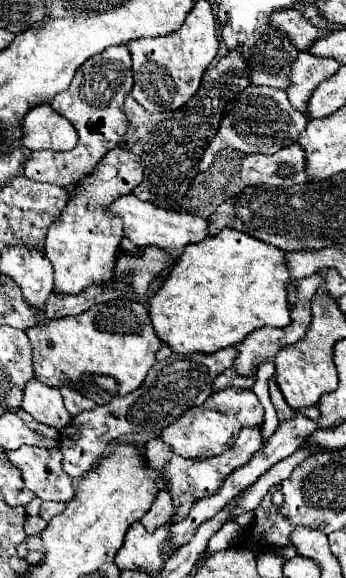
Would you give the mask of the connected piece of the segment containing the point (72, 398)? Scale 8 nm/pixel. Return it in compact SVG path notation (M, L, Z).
M60 386L60 392L62 392L62 398L64 398L64 406L66 406L66 410L68 410L72 416L80 414L82 410L96 408L94 402L90 402L86 396L78 394L78 390L74 390L72 386Z

